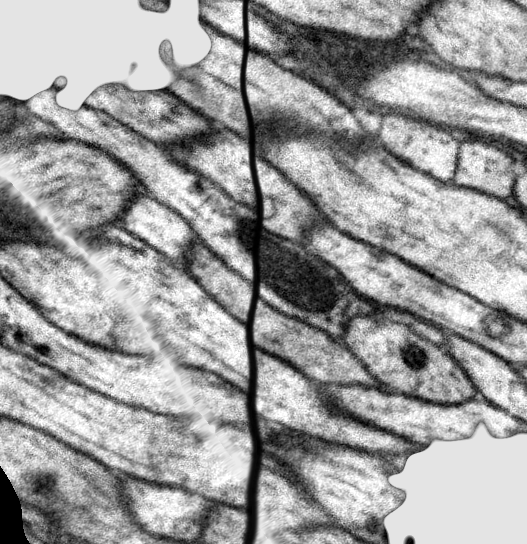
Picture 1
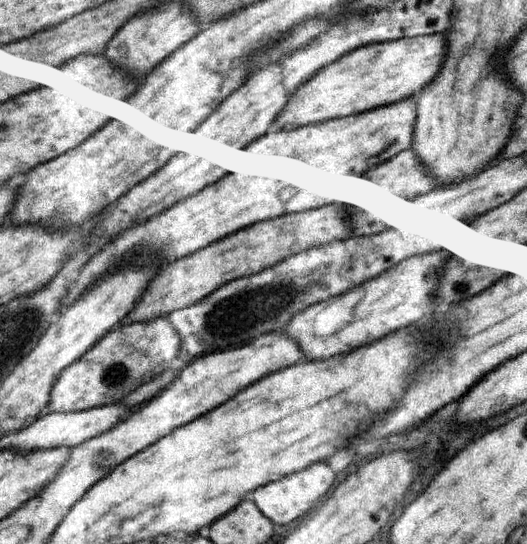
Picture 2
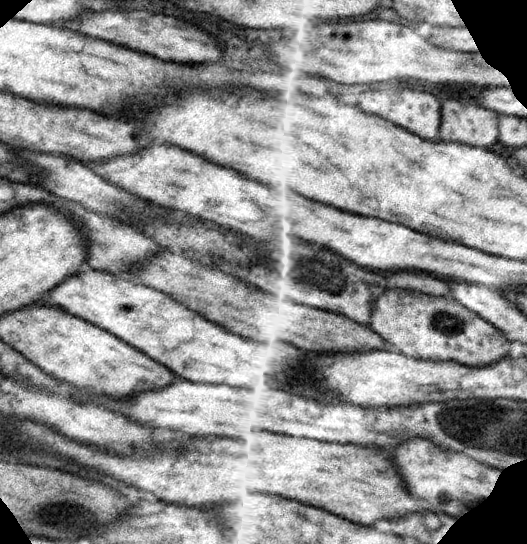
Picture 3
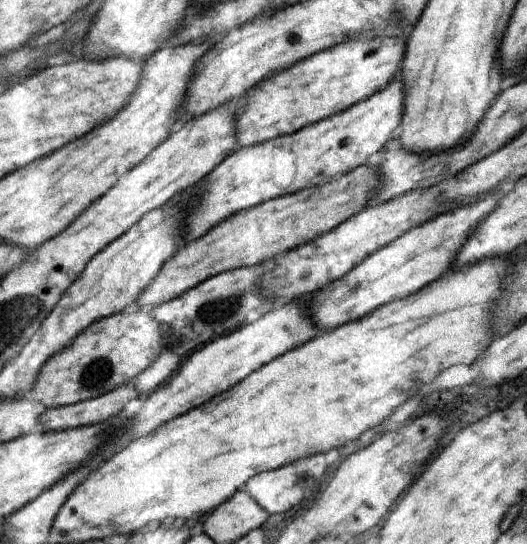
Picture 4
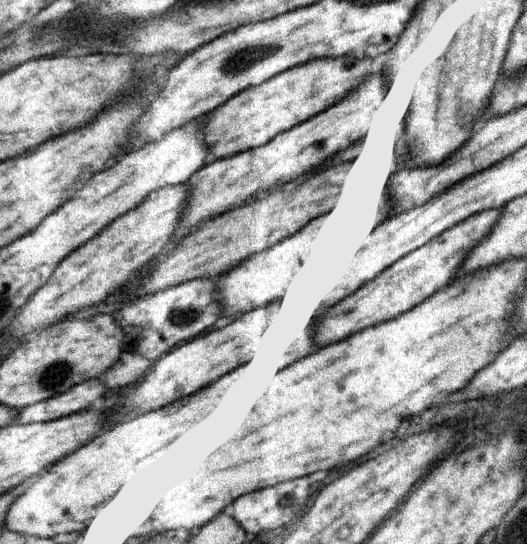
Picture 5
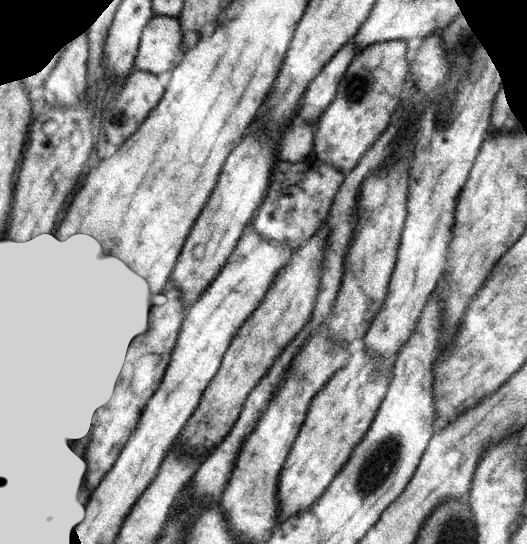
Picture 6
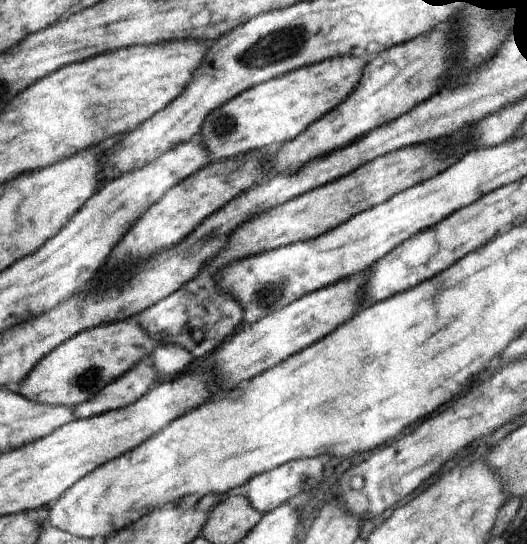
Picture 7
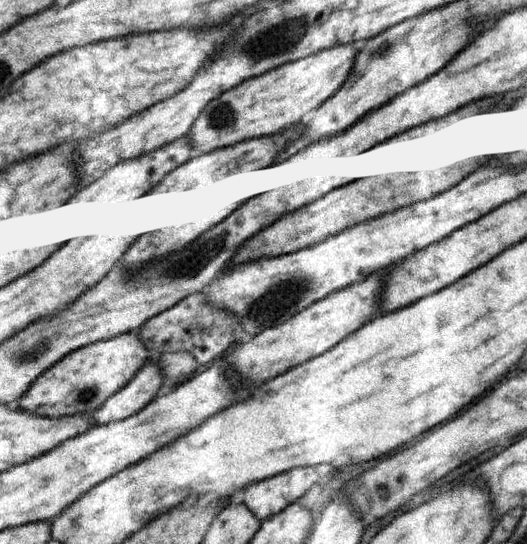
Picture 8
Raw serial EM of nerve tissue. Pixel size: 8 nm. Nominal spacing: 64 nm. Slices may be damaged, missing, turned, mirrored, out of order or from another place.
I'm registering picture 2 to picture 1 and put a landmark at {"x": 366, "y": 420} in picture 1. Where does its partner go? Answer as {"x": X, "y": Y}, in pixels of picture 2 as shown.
{"x": 86, "y": 301}

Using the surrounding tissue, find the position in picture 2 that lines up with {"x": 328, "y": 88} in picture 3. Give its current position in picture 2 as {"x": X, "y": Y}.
{"x": 360, "y": 457}

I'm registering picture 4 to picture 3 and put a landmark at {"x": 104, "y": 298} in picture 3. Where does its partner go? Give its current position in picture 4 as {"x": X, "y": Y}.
{"x": 353, "y": 139}

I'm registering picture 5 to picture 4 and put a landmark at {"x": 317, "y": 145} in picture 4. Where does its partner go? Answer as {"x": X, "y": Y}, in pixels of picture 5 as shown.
{"x": 286, "y": 152}

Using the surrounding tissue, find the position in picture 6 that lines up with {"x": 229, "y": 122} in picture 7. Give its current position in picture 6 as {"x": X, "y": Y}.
{"x": 373, "y": 380}

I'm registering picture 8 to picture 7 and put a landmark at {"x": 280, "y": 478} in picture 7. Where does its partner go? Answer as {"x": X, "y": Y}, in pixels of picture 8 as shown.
{"x": 281, "y": 485}

